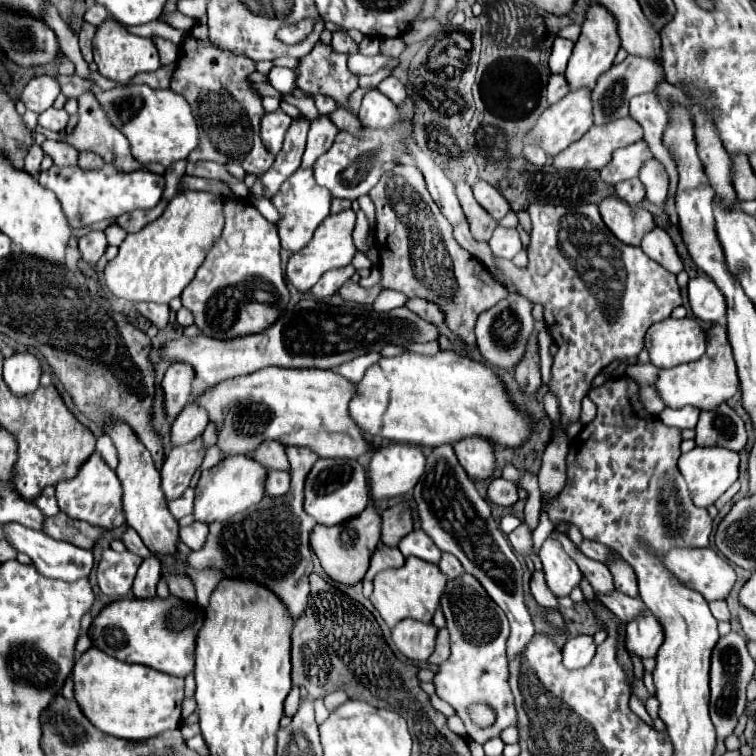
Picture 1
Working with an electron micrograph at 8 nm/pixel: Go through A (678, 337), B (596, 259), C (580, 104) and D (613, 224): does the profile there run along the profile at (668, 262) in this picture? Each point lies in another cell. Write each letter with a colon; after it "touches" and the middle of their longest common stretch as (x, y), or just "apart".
A: apart
B: touches (656, 261)
C: apart
D: touches (646, 233)

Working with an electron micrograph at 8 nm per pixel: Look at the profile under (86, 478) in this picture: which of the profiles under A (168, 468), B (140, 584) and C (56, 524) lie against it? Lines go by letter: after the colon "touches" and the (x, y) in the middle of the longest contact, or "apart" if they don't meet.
A: apart
B: apart
C: touches (83, 520)

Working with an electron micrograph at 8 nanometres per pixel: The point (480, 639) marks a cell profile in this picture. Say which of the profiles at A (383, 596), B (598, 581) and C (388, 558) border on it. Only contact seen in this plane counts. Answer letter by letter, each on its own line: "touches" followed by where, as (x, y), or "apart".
A: touches (443, 592)
B: apart
C: apart

